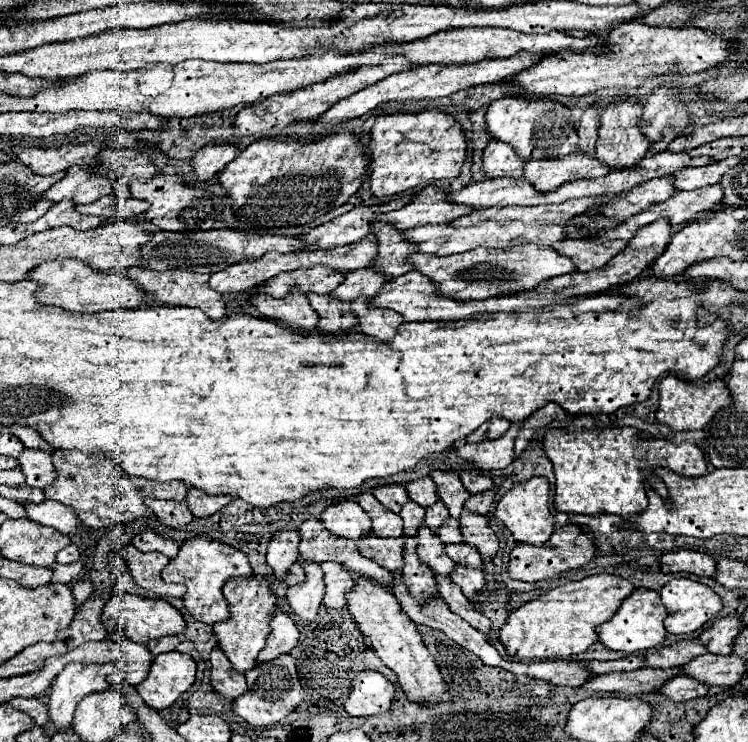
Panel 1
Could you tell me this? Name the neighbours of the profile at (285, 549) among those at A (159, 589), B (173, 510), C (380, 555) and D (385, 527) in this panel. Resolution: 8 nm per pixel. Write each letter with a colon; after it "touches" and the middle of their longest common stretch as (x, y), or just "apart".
A: apart
B: apart
C: apart
D: apart

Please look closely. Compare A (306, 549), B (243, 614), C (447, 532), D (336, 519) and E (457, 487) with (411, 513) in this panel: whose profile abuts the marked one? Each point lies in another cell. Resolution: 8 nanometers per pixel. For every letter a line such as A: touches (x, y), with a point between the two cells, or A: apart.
A: apart
B: apart
C: apart
D: apart
E: apart

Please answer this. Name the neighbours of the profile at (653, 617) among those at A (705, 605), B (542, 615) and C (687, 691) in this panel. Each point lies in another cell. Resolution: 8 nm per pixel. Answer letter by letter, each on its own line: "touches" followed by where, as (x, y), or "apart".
A: touches (667, 612)
B: touches (613, 614)
C: apart

